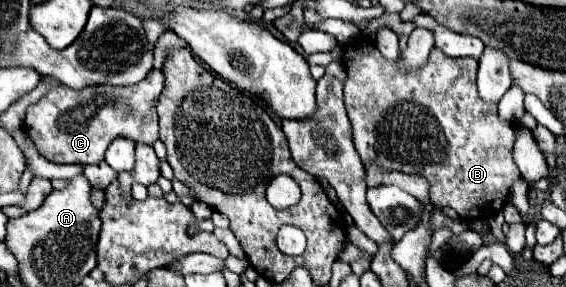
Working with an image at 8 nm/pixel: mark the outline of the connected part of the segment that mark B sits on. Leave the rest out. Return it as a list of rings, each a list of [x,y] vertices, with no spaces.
[[[357,40],[345,48],[345,64],[345,108],[353,126],[355,148],[365,164],[373,162],[385,170],[427,178],[431,186],[431,204],[435,208],[451,206],[465,222],[475,218],[489,220],[503,210],[511,184],[521,178],[511,154],[515,130],[509,122],[499,118],[497,104],[489,104],[479,98],[475,84],[475,58],[449,58],[439,48],[433,48],[429,62],[423,68],[417,68],[415,72],[399,72],[399,68],[395,68],[395,60],[381,56],[371,40]]]

